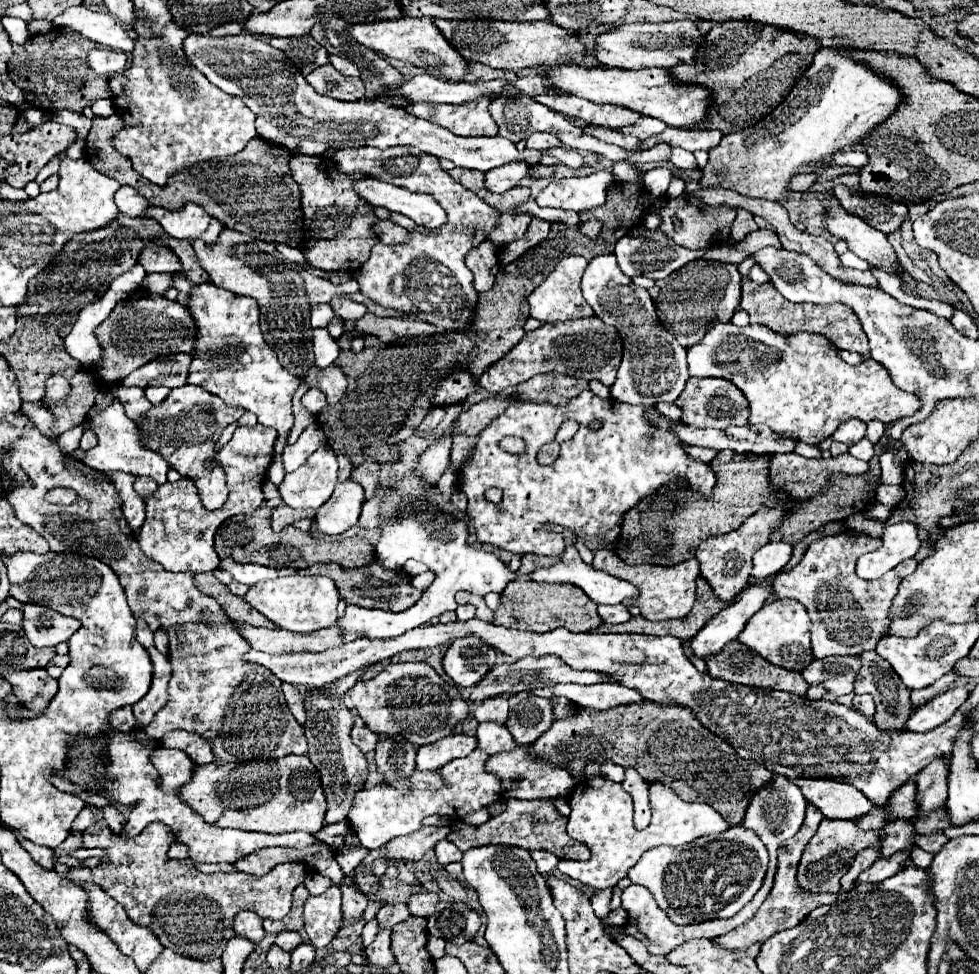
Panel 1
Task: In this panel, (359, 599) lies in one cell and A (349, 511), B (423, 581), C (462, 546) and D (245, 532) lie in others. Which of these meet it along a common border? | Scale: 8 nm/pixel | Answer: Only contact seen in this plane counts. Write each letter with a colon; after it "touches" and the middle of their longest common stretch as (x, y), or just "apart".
A: apart
B: touches (415, 587)
C: touches (384, 609)
D: touches (341, 565)

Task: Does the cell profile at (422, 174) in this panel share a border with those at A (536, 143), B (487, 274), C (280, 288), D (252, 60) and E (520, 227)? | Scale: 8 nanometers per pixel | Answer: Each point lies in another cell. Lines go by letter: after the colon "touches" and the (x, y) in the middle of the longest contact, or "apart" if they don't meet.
A: apart
B: touches (469, 268)
C: touches (357, 282)
D: touches (431, 154)
E: touches (493, 226)

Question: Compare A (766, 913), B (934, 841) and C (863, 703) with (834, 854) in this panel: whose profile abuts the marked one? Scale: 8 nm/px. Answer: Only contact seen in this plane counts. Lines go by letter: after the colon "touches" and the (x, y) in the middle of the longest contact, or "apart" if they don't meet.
A: touches (799, 862)
B: apart
C: apart

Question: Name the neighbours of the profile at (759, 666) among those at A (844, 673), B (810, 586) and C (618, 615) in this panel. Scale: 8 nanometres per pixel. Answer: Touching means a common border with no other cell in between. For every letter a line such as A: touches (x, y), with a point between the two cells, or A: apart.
A: touches (805, 679)
B: apart
C: apart

